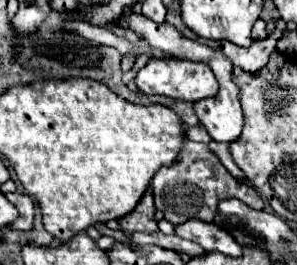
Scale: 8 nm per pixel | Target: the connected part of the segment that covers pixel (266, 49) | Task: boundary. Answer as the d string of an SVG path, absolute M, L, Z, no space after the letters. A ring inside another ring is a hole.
M277 30L273 36L269 36L265 40L257 40L249 48L241 48L231 42L219 42L219 46L221 46L221 52L225 54L225 58L229 58L233 62L233 66L243 68L245 72L257 72L269 62L269 56L273 54L275 42L279 40L279 36L281 36L281 32Z

